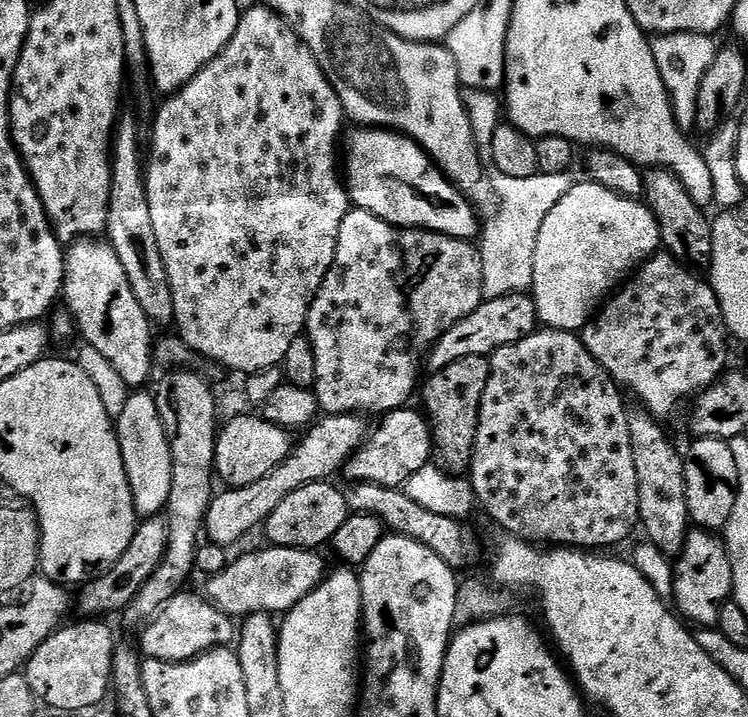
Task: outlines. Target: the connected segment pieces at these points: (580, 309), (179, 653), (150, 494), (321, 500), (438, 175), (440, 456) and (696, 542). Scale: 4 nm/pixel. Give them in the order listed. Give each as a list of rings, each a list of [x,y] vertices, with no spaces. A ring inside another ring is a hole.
[[[573,183],[566,198],[546,214],[546,222],[542,222],[542,230],[538,234],[530,292],[536,302],[540,324],[545,329],[579,333],[644,261],[652,259],[662,248],[660,227],[647,203],[614,194],[614,190],[606,190],[606,186],[601,184],[583,183]]]
[[[191,590],[179,592],[147,621],[143,629],[145,632],[141,634],[140,644],[138,643],[139,651],[147,659],[161,660],[167,664],[184,664],[212,648],[223,648],[233,643],[233,617],[226,615],[221,608],[215,608],[211,600],[200,596],[195,596]]]
[[[148,390],[133,391],[128,401],[122,406],[122,414],[115,417],[114,423],[137,517],[147,518],[161,515],[168,506],[170,482],[174,478],[174,470],[170,454],[170,440],[162,426],[155,395]]]
[[[321,482],[319,484],[307,484],[298,490],[294,490],[294,494],[290,494],[278,506],[278,510],[274,510],[268,515],[266,521],[266,529],[268,528],[269,545],[278,548],[310,548],[313,550],[323,549],[323,544],[327,545],[334,534],[338,534],[338,530],[348,521],[350,509],[348,506],[347,495],[343,491],[332,485],[332,482]]]
[[[360,126],[348,140],[346,187],[351,203],[397,228],[419,228],[455,240],[475,241],[482,232],[482,220],[472,209],[473,201],[432,163],[432,157],[399,132]]]
[[[489,357],[458,358],[458,362],[450,362],[450,366],[431,373],[427,378],[422,408],[432,429],[434,463],[452,476],[464,476],[472,466],[482,394],[486,394],[486,382],[490,378]]]
[[[692,530],[688,533],[688,541],[679,554],[676,564],[676,604],[679,615],[685,621],[693,620],[696,626],[716,626],[719,622],[719,614],[725,603],[732,596],[732,563],[728,557],[728,550],[723,539],[716,540],[711,531]]]

